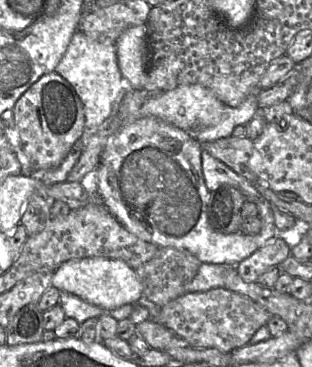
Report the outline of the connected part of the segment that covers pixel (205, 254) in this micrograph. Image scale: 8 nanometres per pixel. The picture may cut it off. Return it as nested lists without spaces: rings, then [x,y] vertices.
[[[147,116],[137,118],[136,120],[123,125],[116,133],[114,133],[106,144],[106,147],[101,155],[100,162],[96,168],[96,194],[99,196],[102,204],[108,209],[108,211],[131,233],[136,235],[138,238],[152,243],[160,247],[173,247],[177,249],[183,249],[194,254],[199,261],[202,263],[199,270],[193,280],[186,287],[186,293],[207,291],[213,288],[225,288],[225,273],[230,269],[236,269],[236,265],[243,259],[249,257],[259,248],[263,247],[269,241],[279,235],[279,231],[276,228],[274,221],[273,206],[266,206],[262,201],[258,199],[248,199],[248,201],[254,202],[259,210],[258,217],[261,220],[261,229],[257,234],[245,234],[243,232],[234,232],[230,234],[222,234],[216,232],[208,222],[208,203],[210,191],[206,187],[203,171],[202,171],[202,160],[201,160],[201,144],[197,141],[192,133],[177,128],[176,126],[167,123],[157,117]]]

